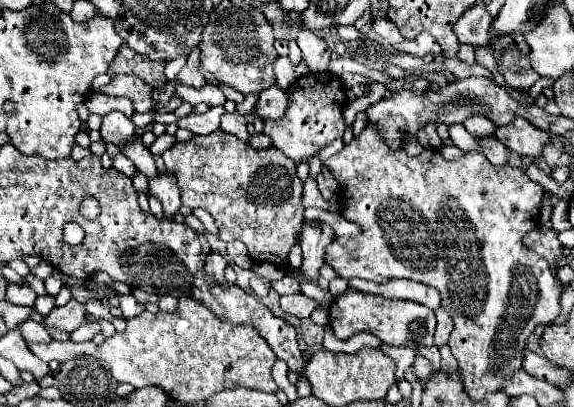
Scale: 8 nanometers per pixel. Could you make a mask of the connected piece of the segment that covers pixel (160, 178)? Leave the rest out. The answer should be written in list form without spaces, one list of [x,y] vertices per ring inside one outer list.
[[[160,173],[154,175],[152,179],[148,179],[148,195],[154,195],[162,205],[164,205],[164,213],[166,217],[172,217],[178,213],[180,203],[180,191],[176,187],[176,179],[172,179],[172,175]]]

